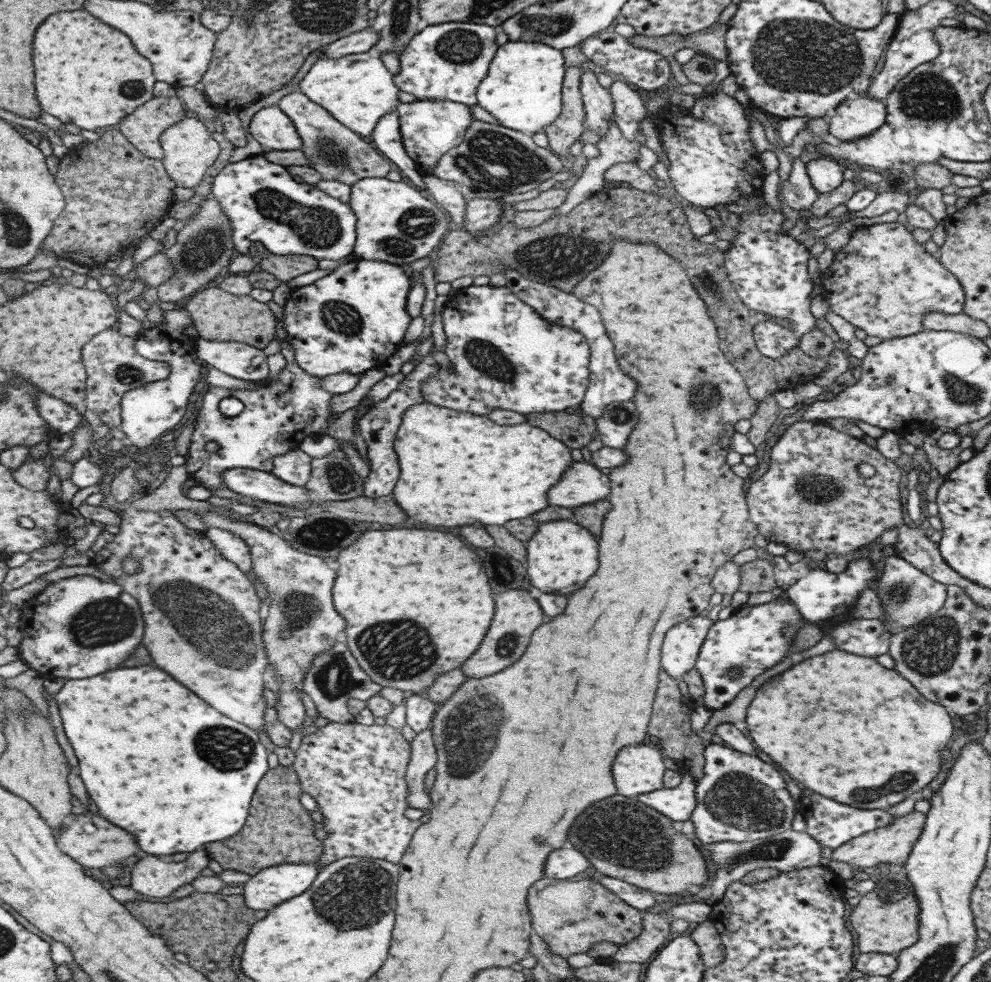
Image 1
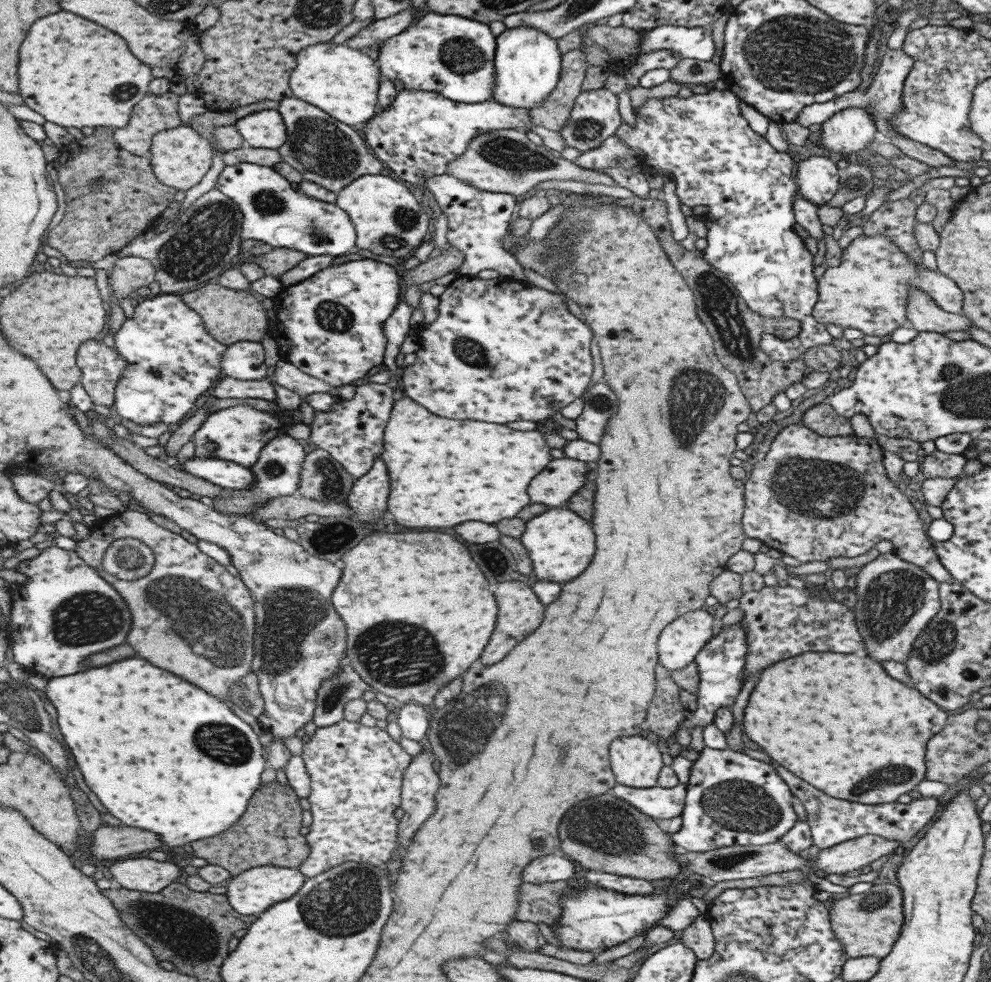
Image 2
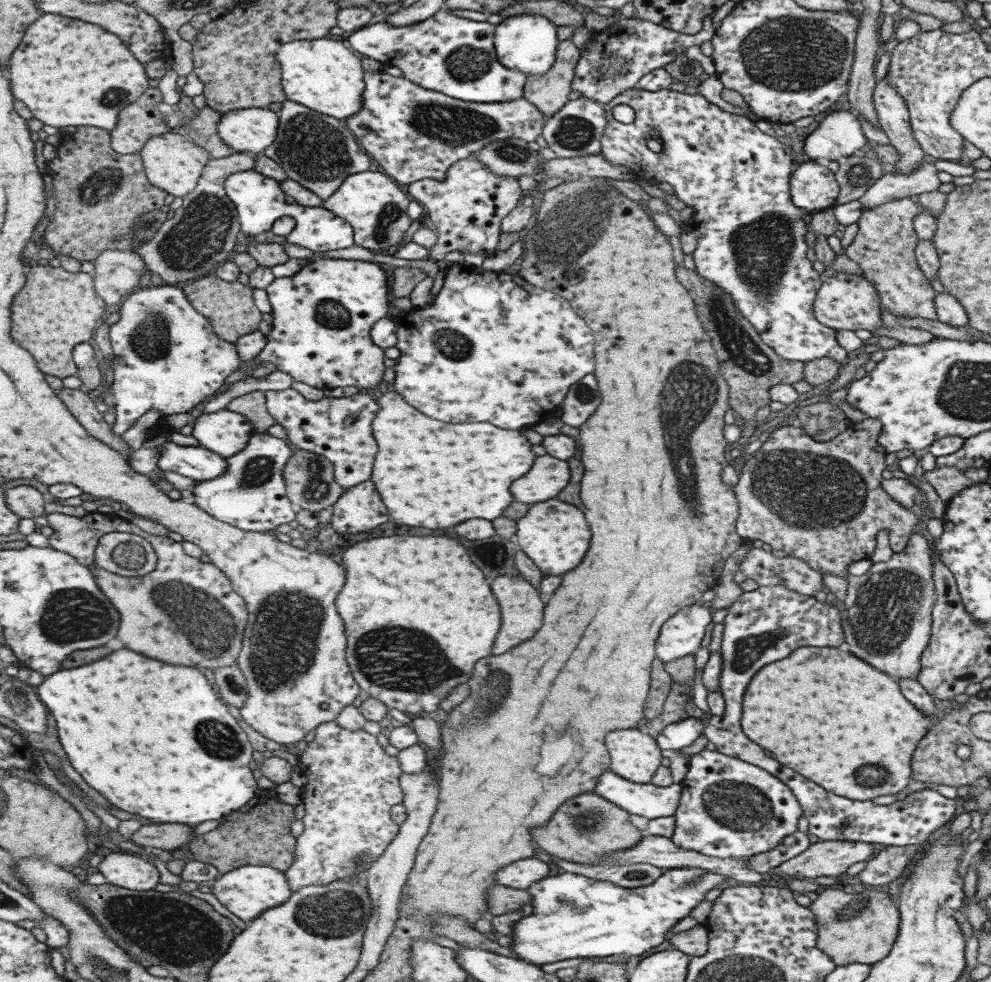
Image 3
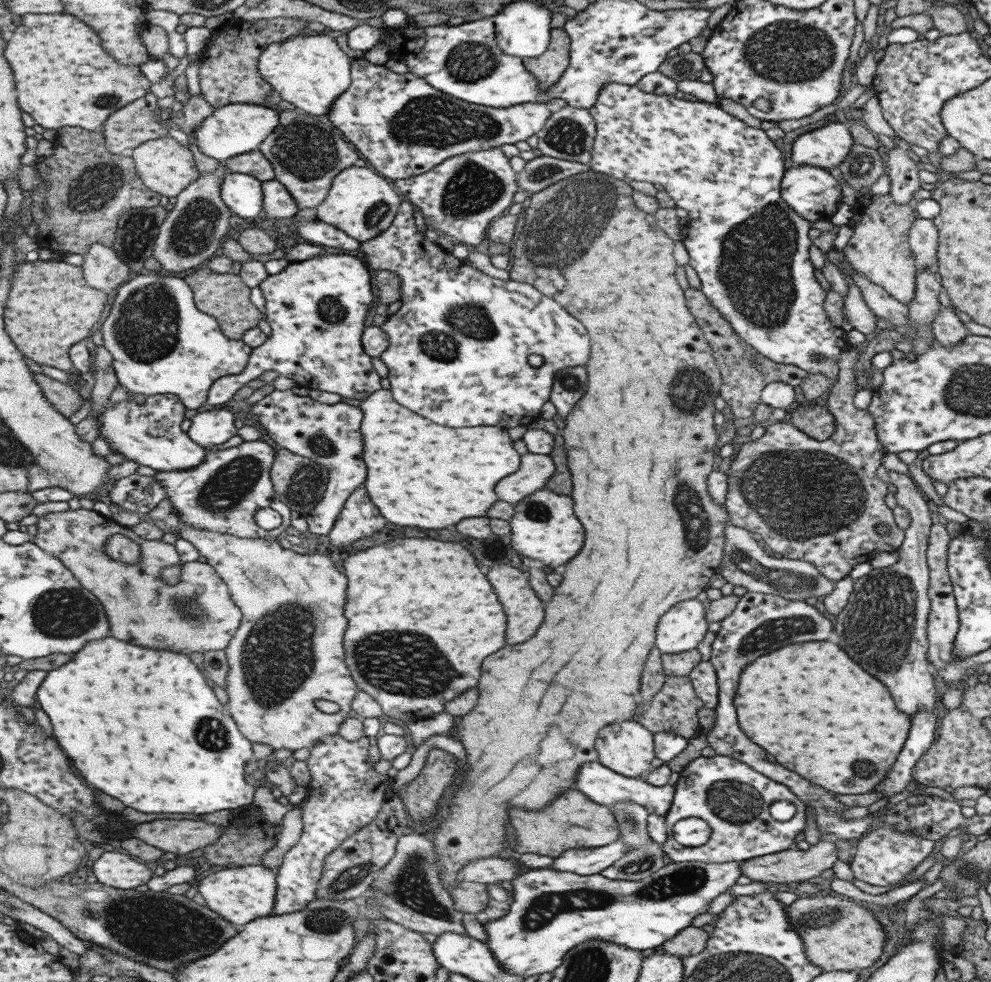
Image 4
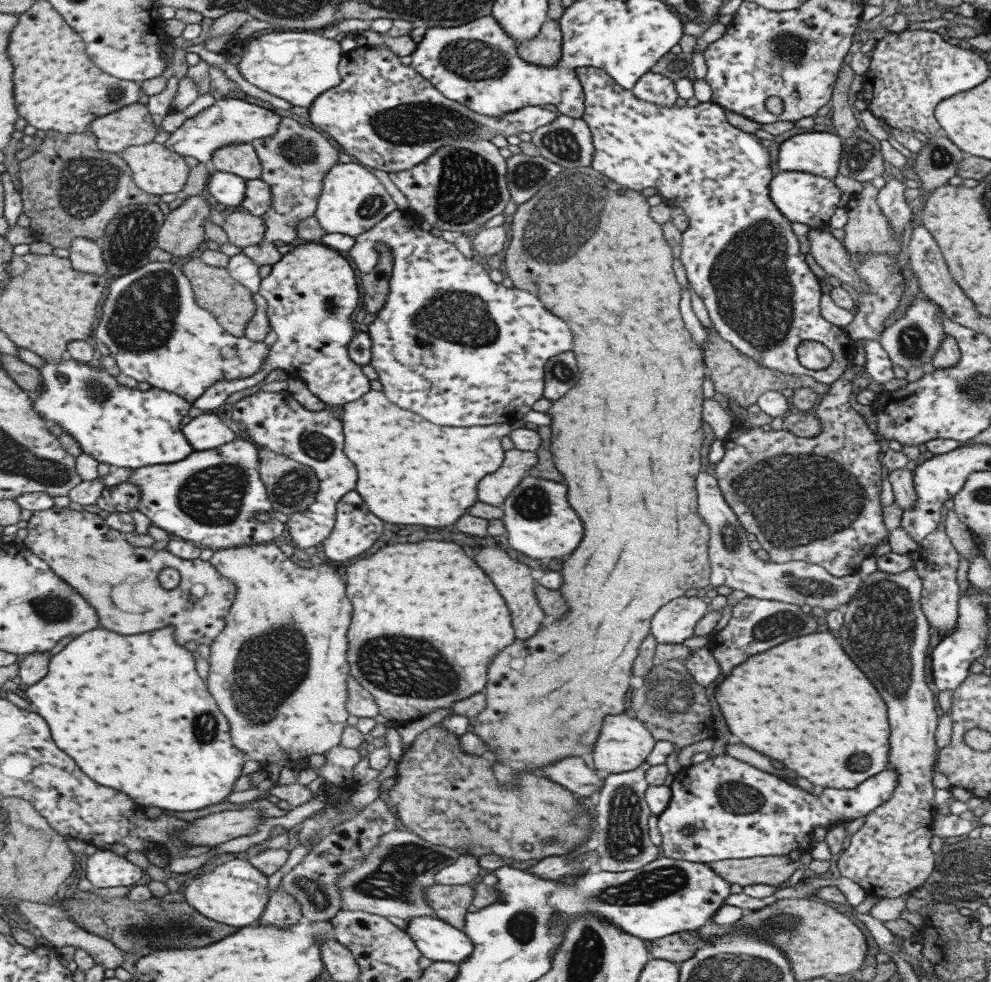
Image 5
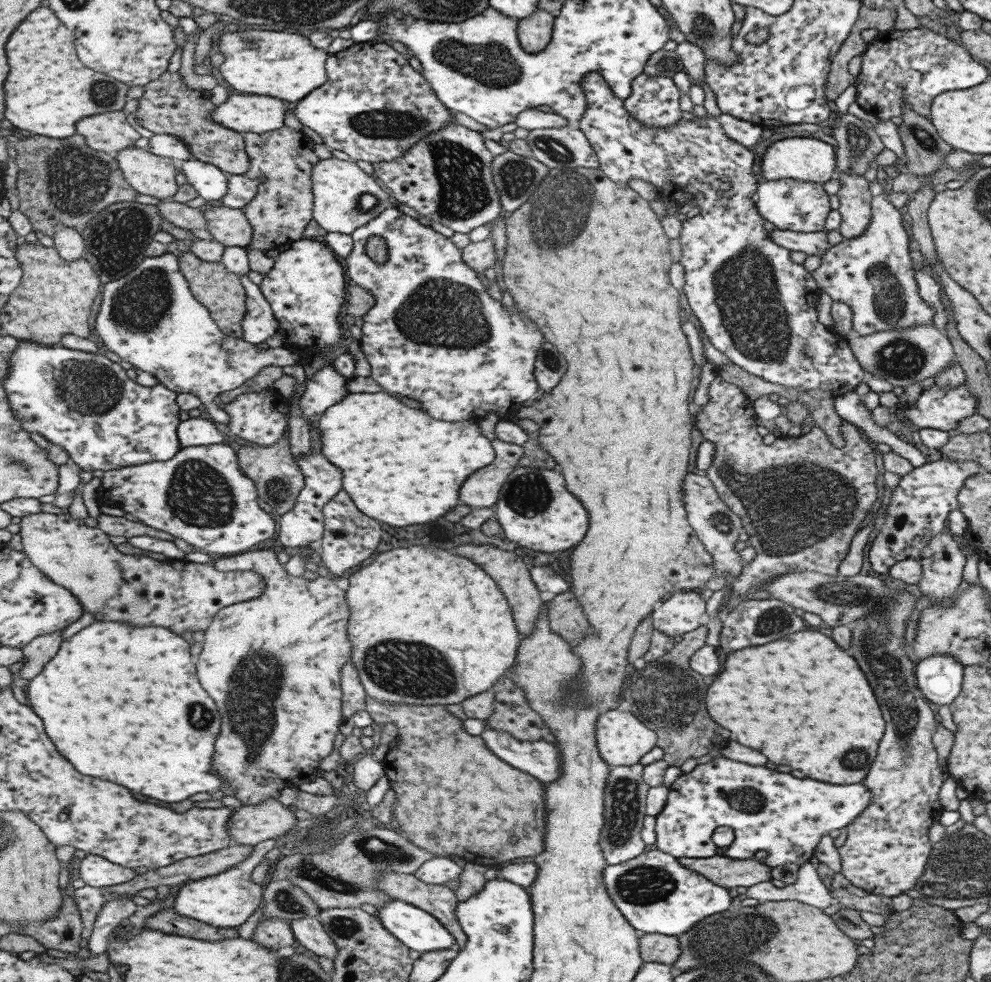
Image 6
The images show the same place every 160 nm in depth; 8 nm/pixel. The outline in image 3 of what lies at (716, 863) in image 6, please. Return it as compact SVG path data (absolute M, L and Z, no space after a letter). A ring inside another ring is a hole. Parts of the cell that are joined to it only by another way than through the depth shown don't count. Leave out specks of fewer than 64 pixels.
M817 841L803 852L780 862L769 874L782 877L798 877L813 880L816 876L834 876L845 873L845 869L855 862L872 857L871 843L849 841Z

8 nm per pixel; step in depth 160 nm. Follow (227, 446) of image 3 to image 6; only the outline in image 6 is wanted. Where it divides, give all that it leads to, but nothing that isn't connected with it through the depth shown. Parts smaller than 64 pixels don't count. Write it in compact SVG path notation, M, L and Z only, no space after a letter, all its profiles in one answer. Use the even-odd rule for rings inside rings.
M189 417L180 421L176 428L176 436L179 438L180 448L219 444L223 440L213 421L200 417Z

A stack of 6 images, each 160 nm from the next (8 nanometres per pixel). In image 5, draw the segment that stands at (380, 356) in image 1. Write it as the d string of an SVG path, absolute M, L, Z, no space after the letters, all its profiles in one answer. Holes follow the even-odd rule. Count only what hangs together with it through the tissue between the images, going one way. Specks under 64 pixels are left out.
M300 242L294 243L291 252L280 256L277 262L271 265L271 270L265 278L260 280L258 293L264 298L266 308L265 316L270 329L276 334L276 340L270 344L269 354L264 358L259 372L233 380L218 380L209 387L199 399L195 399L191 405L199 410L216 409L221 404L226 404L226 396L238 390L253 387L257 384L270 370L280 368L289 376L297 377L304 382L307 390L315 398L327 404L332 408L339 408L340 405L353 402L361 398L363 394L369 392L370 380L361 373L358 364L355 364L348 355L347 343L355 336L357 329L352 321L353 314L359 308L359 292L353 275L350 261L342 252L329 249L319 242Z

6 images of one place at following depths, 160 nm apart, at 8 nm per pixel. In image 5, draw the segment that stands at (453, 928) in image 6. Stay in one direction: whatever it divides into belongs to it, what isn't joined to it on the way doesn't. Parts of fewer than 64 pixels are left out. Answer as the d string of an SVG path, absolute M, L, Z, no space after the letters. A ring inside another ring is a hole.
M433 883L424 890L424 900L428 902L429 912L435 913L438 919L449 924L457 930L464 927L464 916L467 905L473 898L473 886L443 885Z

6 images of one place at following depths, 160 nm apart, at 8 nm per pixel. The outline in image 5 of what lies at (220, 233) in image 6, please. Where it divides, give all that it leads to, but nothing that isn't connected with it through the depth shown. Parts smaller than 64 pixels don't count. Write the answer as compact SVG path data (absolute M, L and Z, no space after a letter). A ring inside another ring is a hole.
M234 211L225 215L225 220L220 227L225 231L227 241L231 245L243 249L255 246L263 240L262 232L265 227L262 222L260 217Z

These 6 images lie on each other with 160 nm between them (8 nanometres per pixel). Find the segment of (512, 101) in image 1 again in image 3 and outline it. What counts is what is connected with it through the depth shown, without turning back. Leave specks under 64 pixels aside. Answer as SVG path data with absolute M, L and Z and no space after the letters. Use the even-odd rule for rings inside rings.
M518 14L494 25L493 44L497 60L505 67L527 75L542 75L552 66L558 40L556 25L544 16Z

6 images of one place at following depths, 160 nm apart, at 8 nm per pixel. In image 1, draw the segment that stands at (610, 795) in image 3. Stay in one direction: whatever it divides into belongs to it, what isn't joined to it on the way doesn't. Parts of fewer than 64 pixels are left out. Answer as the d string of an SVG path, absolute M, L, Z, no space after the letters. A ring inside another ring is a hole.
M681 775L680 783L675 788L663 787L637 796L636 800L672 821L681 822L687 820L695 808L695 783L695 778Z

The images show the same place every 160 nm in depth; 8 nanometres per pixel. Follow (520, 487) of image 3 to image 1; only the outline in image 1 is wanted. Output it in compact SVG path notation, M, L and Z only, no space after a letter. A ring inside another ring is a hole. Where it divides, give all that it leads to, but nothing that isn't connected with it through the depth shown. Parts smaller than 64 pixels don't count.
M586 461L571 462L561 480L547 490L547 502L553 506L573 508L607 498L609 480L599 469Z

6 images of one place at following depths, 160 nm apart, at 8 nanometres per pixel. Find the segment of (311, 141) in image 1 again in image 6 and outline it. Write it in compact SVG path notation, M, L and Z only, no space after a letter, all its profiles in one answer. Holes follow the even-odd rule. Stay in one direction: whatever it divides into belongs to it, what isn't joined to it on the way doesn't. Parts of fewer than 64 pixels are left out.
M285 125L274 131L257 134L246 132L242 134L244 151L248 158L248 169L242 176L249 179L263 177L264 180L257 186L255 198L242 209L247 223L250 224L252 235L247 246L249 270L259 272L263 276L267 274L274 265L272 260L267 260L265 252L274 250L282 244L292 243L303 238L305 226L312 220L312 196L311 195L311 167L319 160L314 153L313 143L305 137L301 131L291 129Z

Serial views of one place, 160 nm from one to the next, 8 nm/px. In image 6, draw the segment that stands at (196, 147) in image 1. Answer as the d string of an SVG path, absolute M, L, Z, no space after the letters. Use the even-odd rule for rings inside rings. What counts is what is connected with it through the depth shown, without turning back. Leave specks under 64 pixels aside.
M129 147L115 154L125 179L141 195L169 200L178 190L174 159L155 156L143 148Z

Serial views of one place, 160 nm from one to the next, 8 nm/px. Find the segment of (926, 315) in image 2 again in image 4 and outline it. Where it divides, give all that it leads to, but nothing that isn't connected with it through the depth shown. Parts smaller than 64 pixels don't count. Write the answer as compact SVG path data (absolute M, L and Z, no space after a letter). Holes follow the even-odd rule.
M871 194L861 195L852 206L853 215L848 226L851 228L851 238L841 250L845 261L859 274L865 275L873 284L880 286L895 300L907 304L914 297L915 288L915 259L911 255L908 244L908 232L914 222L915 214L907 205L895 205L891 197L871 196Z

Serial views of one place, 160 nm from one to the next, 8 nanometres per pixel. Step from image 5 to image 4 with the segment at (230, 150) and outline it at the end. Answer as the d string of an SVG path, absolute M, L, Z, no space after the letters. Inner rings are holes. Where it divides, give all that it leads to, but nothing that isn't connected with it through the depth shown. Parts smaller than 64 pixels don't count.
M258 149L232 156L223 162L231 173L253 176L257 181L273 180L273 167Z

